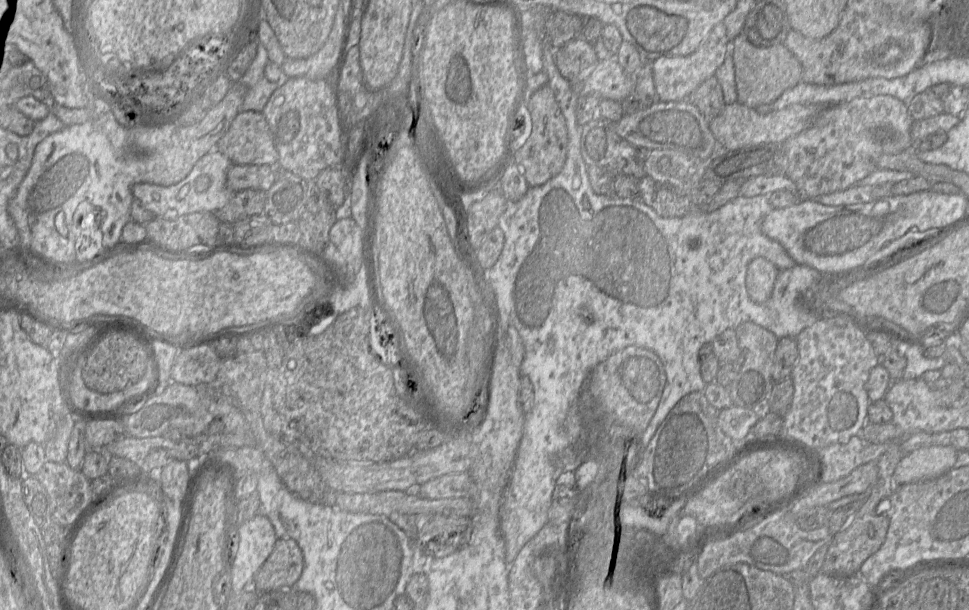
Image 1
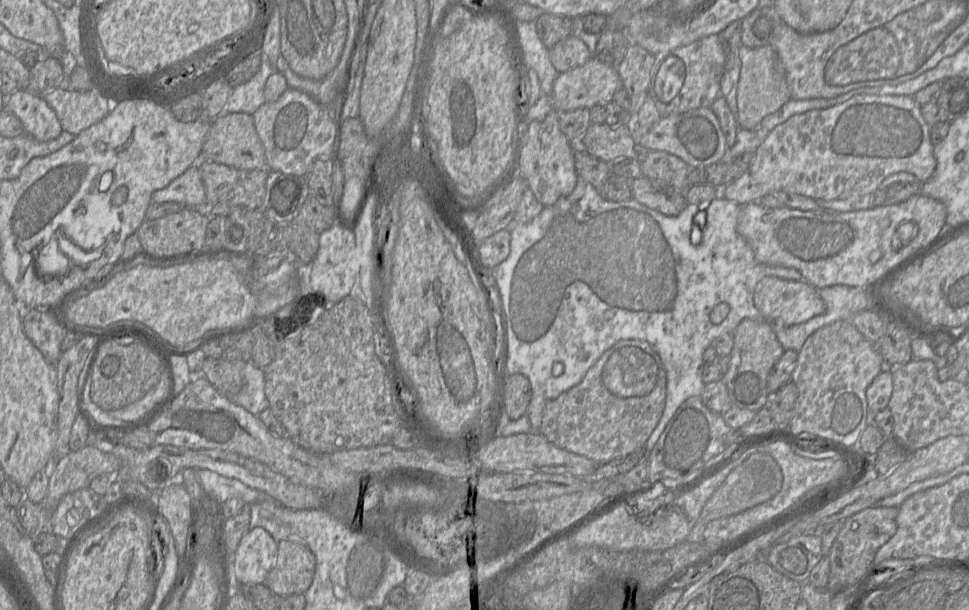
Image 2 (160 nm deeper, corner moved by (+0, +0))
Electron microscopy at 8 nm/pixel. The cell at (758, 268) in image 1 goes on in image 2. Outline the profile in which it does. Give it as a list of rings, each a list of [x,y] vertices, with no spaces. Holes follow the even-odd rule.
[[[765,276],[755,286],[754,304],[764,317],[773,325],[791,326],[806,322],[814,316],[823,314],[826,305],[818,289],[805,280],[787,280],[776,276]]]

